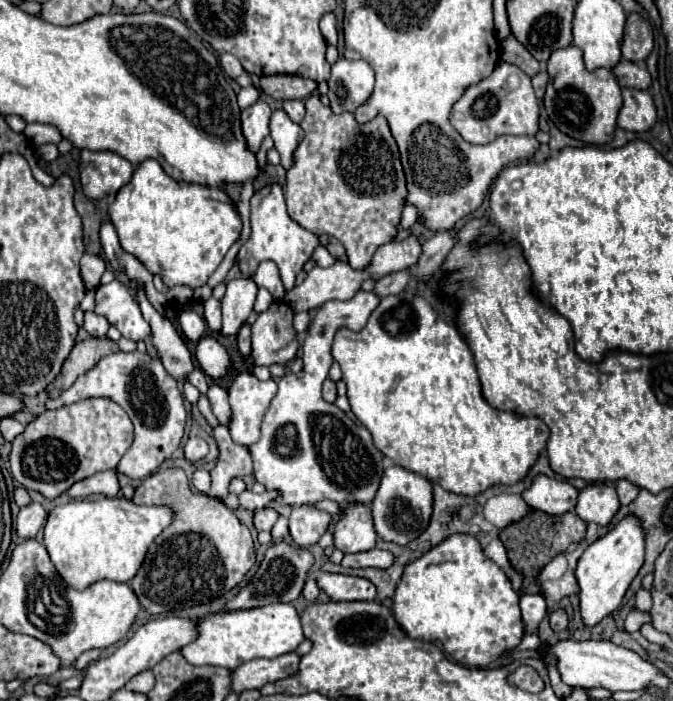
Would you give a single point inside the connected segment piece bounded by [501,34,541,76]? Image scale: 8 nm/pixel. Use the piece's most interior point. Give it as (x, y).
(514, 52)

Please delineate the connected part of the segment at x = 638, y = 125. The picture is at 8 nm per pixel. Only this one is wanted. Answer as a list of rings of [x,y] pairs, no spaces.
[[[623,88],[623,106],[617,116],[617,126],[629,132],[643,132],[653,128],[655,124],[655,104],[651,94],[645,90]]]

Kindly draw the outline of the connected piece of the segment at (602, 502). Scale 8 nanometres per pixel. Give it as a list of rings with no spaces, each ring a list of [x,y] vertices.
[[[591,484],[579,492],[575,512],[585,522],[607,526],[619,510],[619,498],[615,488],[603,484]]]

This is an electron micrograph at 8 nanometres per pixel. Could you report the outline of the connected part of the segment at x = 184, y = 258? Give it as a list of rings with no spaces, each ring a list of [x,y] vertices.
[[[153,158],[143,160],[133,174],[133,180],[117,192],[115,202],[109,206],[111,224],[117,230],[121,248],[135,258],[141,260],[141,264],[151,272],[161,276],[163,284],[167,288],[173,286],[189,286],[199,288],[207,282],[207,278],[215,272],[215,268],[221,264],[225,252],[231,248],[231,244],[241,234],[241,216],[237,212],[235,202],[221,190],[211,188],[203,184],[191,184],[191,182],[177,182],[171,176],[167,176],[161,168],[161,164]]]

